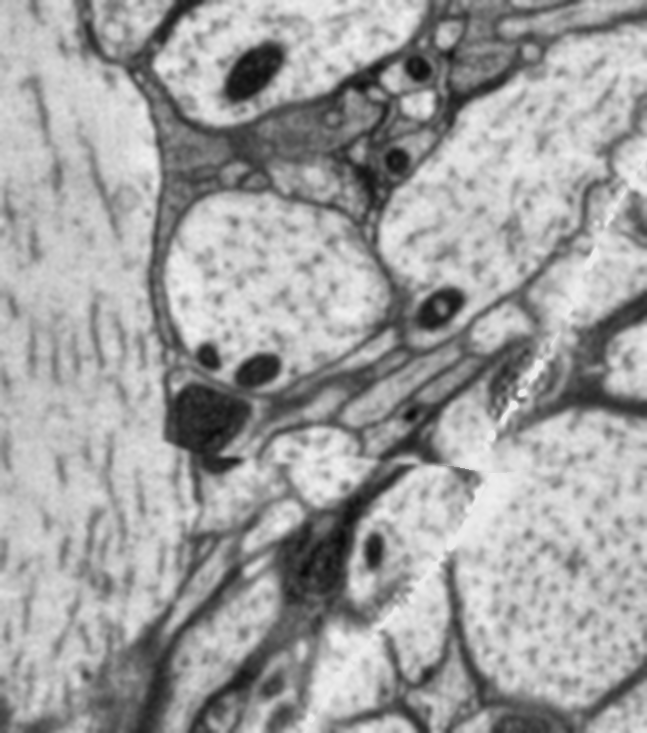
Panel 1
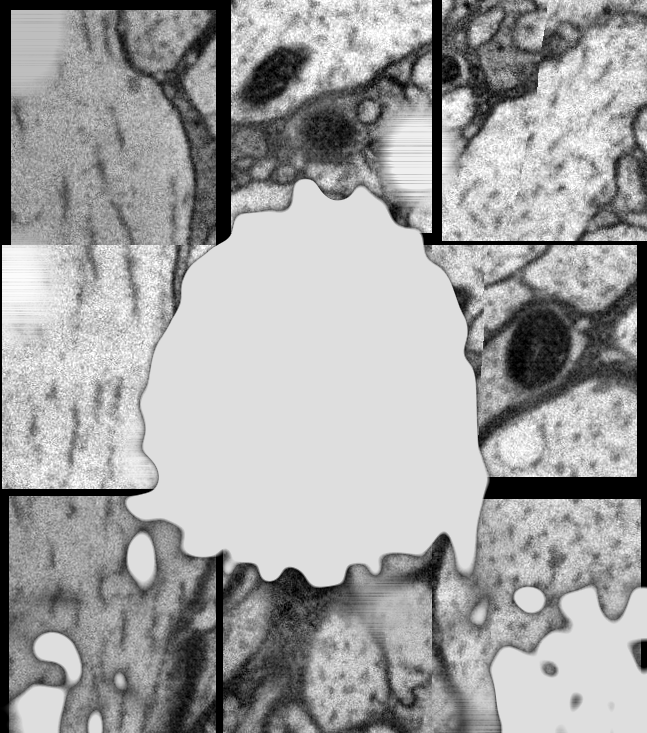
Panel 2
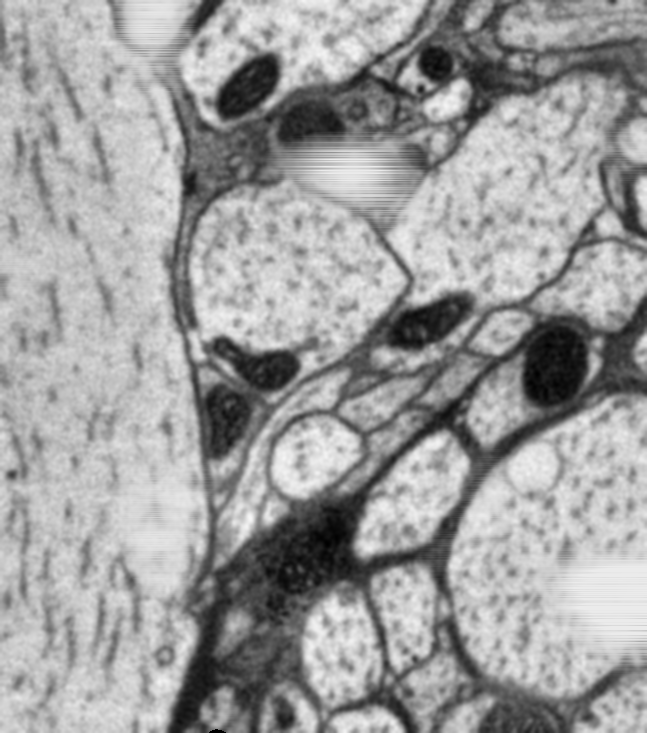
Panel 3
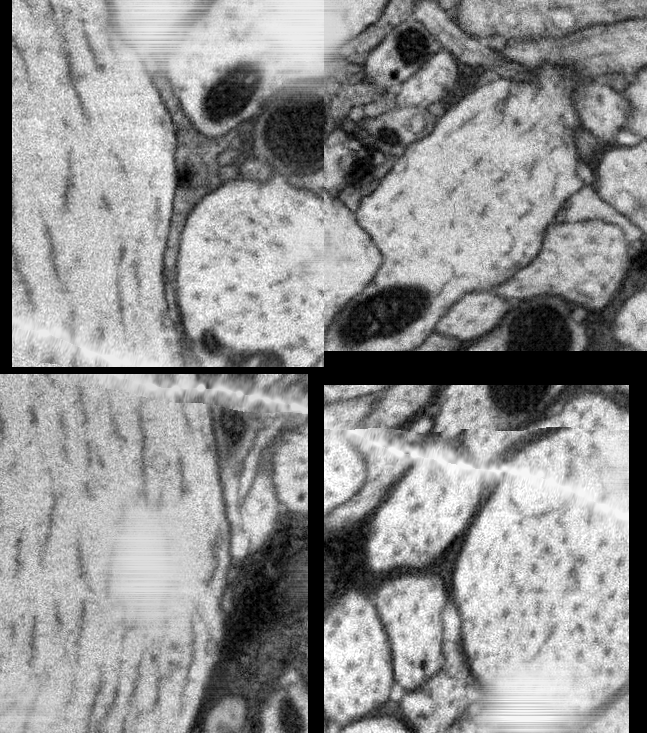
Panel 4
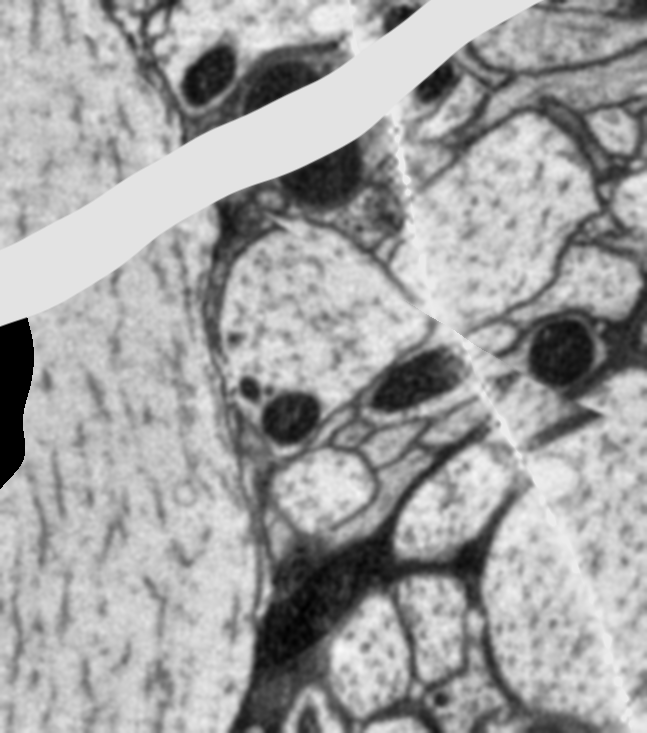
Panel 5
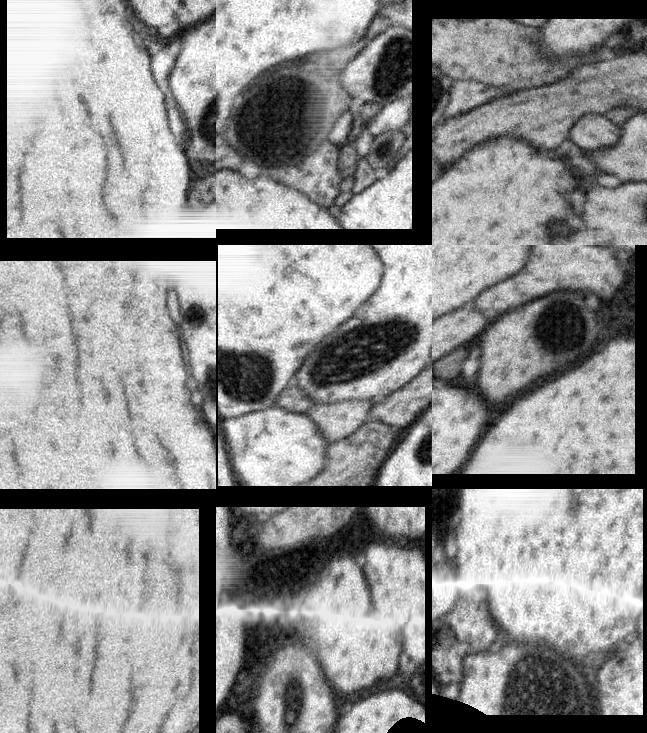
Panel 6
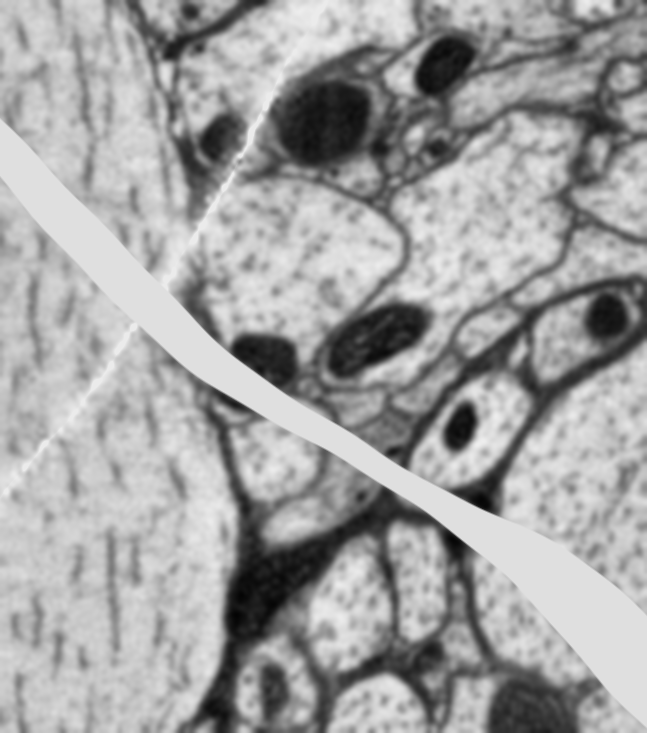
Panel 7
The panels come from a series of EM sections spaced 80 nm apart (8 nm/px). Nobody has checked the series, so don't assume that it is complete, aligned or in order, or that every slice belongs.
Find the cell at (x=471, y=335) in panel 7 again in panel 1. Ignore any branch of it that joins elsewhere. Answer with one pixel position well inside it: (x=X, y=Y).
(x=510, y=322)

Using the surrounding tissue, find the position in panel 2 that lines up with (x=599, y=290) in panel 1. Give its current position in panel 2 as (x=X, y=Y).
(x=600, y=278)

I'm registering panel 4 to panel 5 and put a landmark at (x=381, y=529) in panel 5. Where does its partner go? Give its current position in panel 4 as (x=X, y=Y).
(x=364, y=524)

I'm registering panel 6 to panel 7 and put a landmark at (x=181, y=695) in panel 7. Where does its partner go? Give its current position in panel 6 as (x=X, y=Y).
(x=189, y=700)

